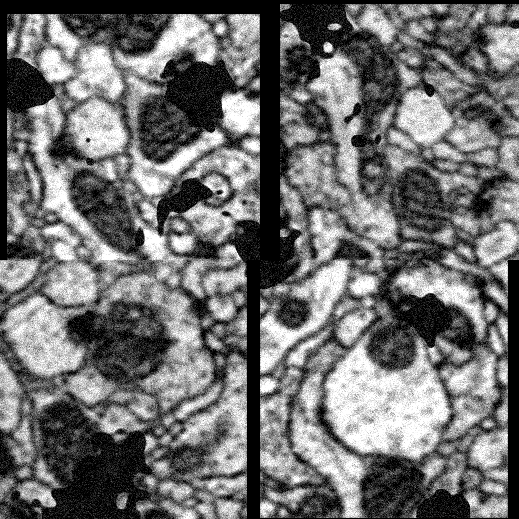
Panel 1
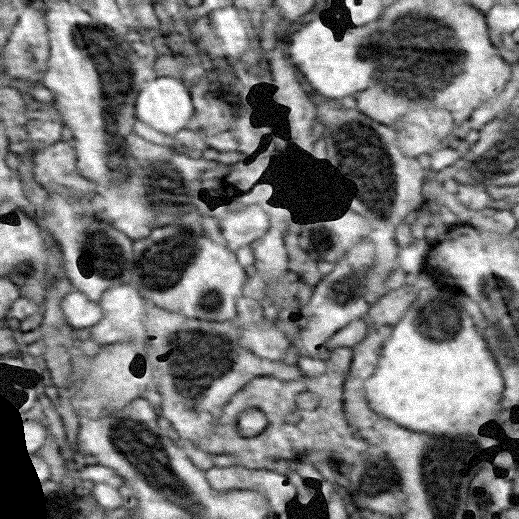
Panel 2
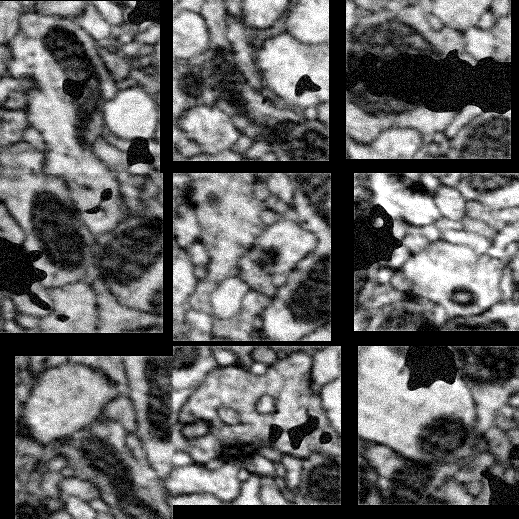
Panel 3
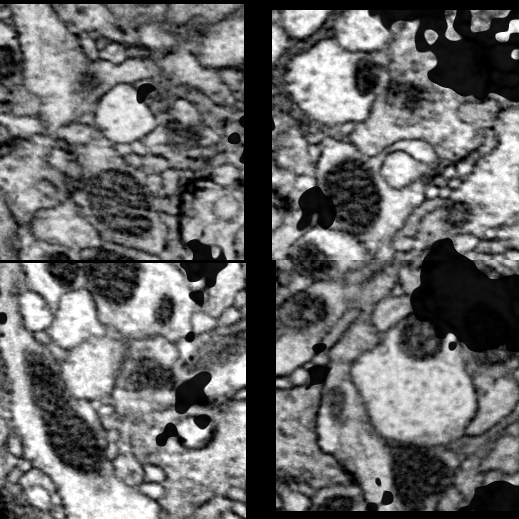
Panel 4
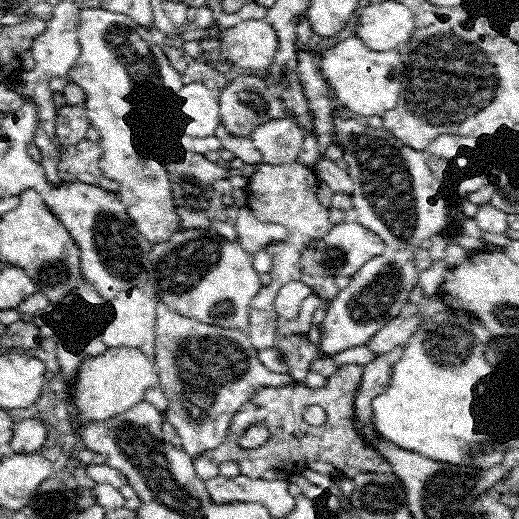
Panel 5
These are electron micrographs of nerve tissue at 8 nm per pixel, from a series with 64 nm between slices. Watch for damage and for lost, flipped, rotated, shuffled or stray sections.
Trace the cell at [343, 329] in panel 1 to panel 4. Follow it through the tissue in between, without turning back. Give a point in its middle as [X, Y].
[390, 310]

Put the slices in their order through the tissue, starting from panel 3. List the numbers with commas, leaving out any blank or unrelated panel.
3, 5, 2, 1, 4

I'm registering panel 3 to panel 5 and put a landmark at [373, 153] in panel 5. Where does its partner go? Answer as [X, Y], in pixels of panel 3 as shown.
[309, 143]

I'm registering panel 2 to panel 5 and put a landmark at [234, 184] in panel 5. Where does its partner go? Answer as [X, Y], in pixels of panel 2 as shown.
[212, 175]

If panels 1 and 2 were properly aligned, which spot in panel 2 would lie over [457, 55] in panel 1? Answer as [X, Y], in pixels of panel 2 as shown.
[192, 41]

